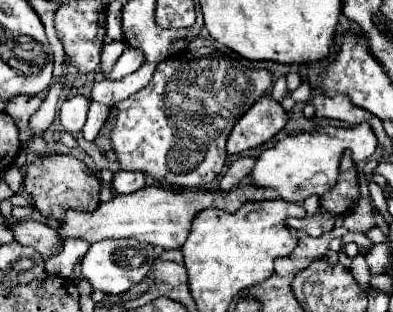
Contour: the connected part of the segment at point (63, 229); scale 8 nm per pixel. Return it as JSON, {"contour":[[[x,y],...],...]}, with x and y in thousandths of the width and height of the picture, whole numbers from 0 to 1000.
{"contour":[[[641,590],[606,593],[585,619],[494,619],[494,612],[438,612],[417,599],[366,599],[331,625],[295,625],[275,651],[254,651],[234,683],[229,676],[188,676],[168,670],[163,702],[148,708],[142,747],[153,772],[173,766],[209,766],[224,779],[244,779],[260,766],[351,766],[377,772],[382,785],[402,785],[412,798],[453,798],[468,785],[478,760],[478,728],[489,702],[529,670],[555,663],[570,676],[606,676],[631,644],[669,644],[710,638],[707,619],[695,606],[641,599]]]}

